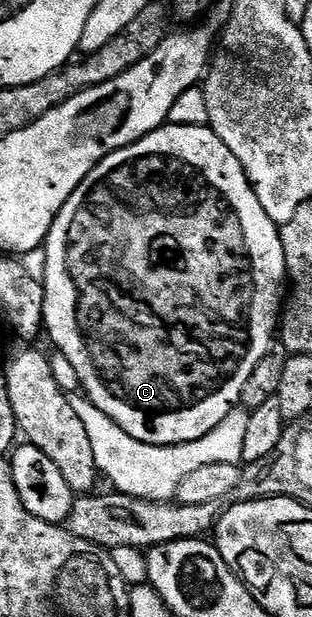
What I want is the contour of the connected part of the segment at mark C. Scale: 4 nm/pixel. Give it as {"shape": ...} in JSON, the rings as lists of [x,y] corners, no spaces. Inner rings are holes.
{"shape":[[[164,124],[149,136],[145,136],[133,145],[121,148],[109,156],[105,156],[105,160],[98,162],[89,172],[89,176],[85,176],[85,180],[81,180],[81,184],[75,189],[73,196],[69,196],[69,200],[53,220],[51,231],[47,233],[45,243],[48,259],[45,263],[45,276],[42,283],[45,334],[51,337],[52,344],[56,346],[54,349],[63,354],[65,360],[69,360],[70,364],[73,364],[73,369],[80,378],[82,393],[86,398],[98,410],[105,412],[105,416],[109,416],[109,420],[113,420],[113,424],[117,424],[126,434],[133,436],[133,440],[141,440],[145,444],[153,444],[154,446],[176,446],[193,440],[201,440],[206,434],[213,432],[213,428],[217,428],[217,424],[221,424],[221,420],[225,420],[225,416],[229,416],[231,410],[239,406],[239,397],[245,379],[252,374],[253,368],[257,368],[257,360],[261,360],[261,356],[265,356],[265,352],[269,352],[272,342],[276,341],[277,327],[281,322],[281,303],[285,298],[285,283],[288,281],[285,248],[281,248],[279,231],[280,227],[276,226],[273,220],[269,220],[265,208],[261,208],[261,200],[257,200],[257,196],[251,187],[251,181],[245,176],[237,156],[233,156],[233,152],[229,152],[229,148],[225,148],[225,144],[214,134],[210,125],[172,126]]]}

